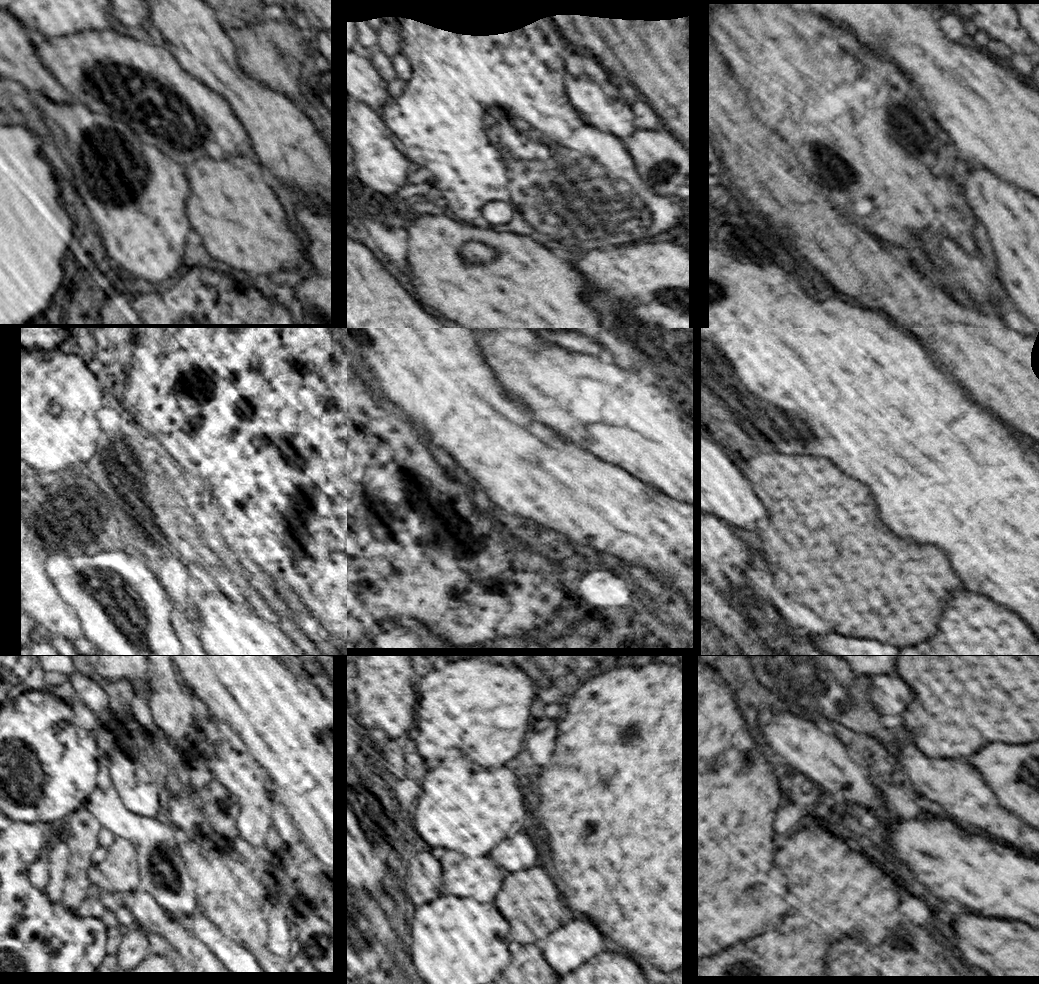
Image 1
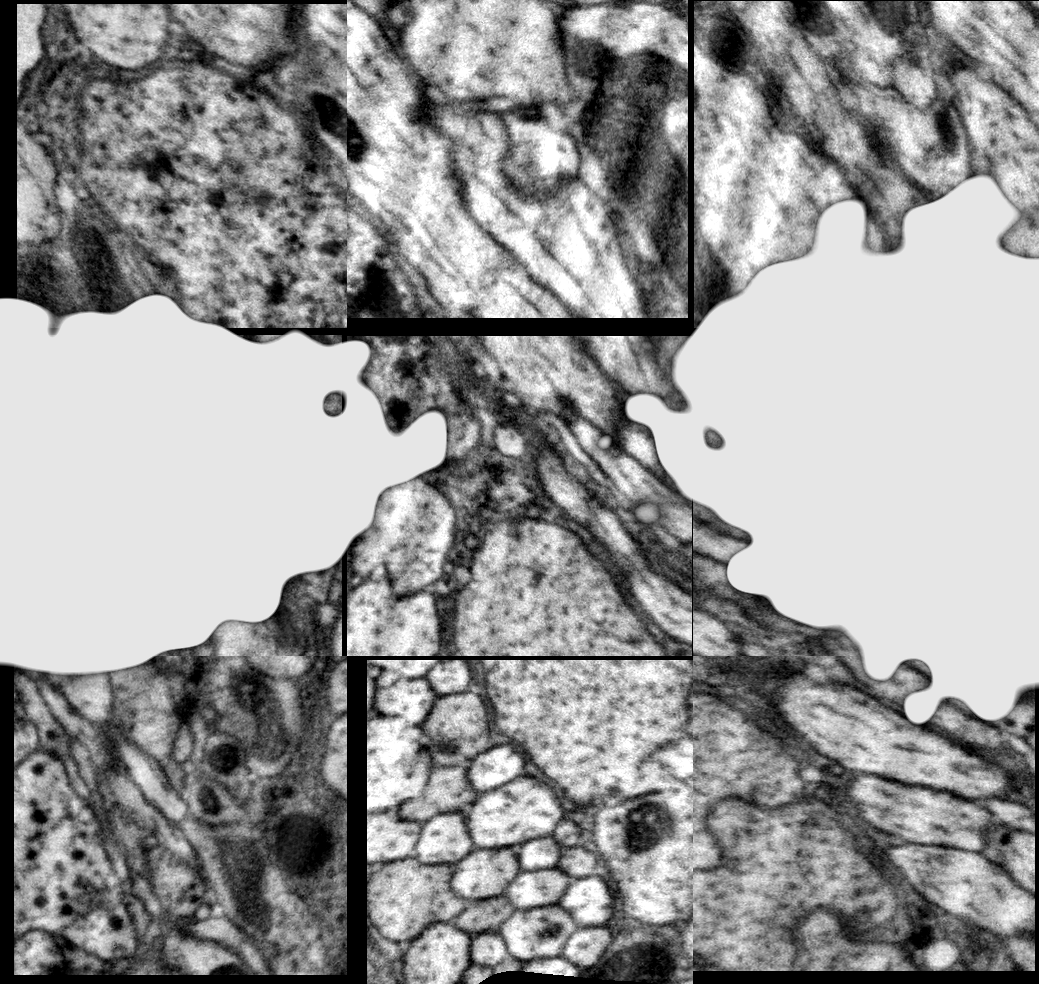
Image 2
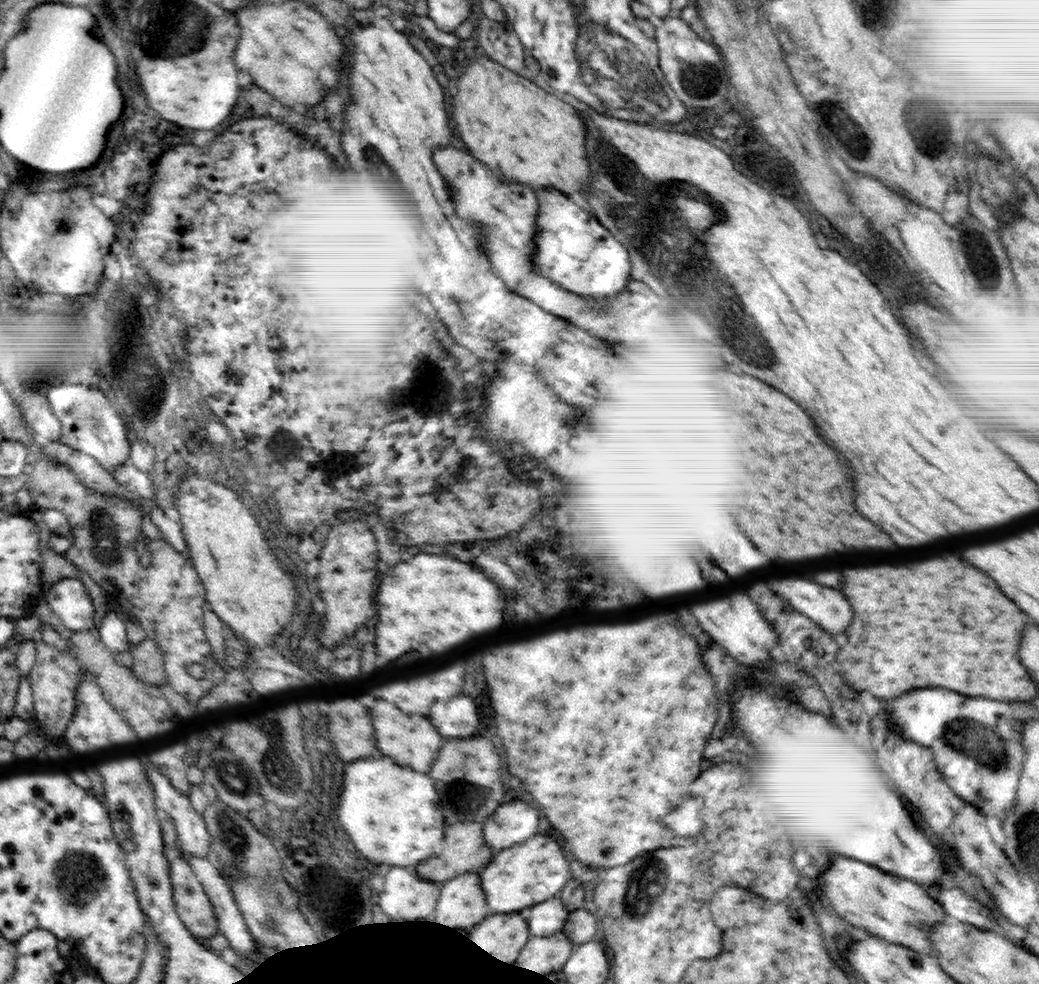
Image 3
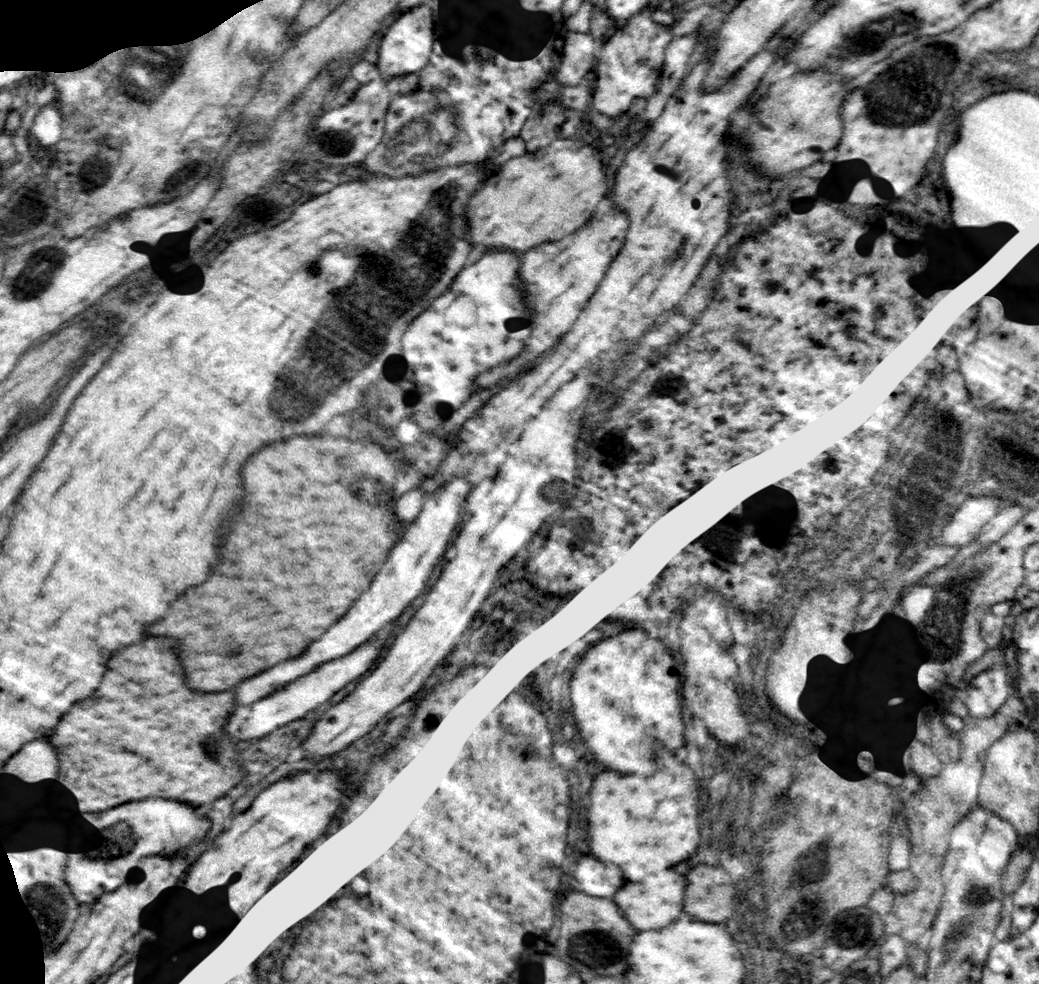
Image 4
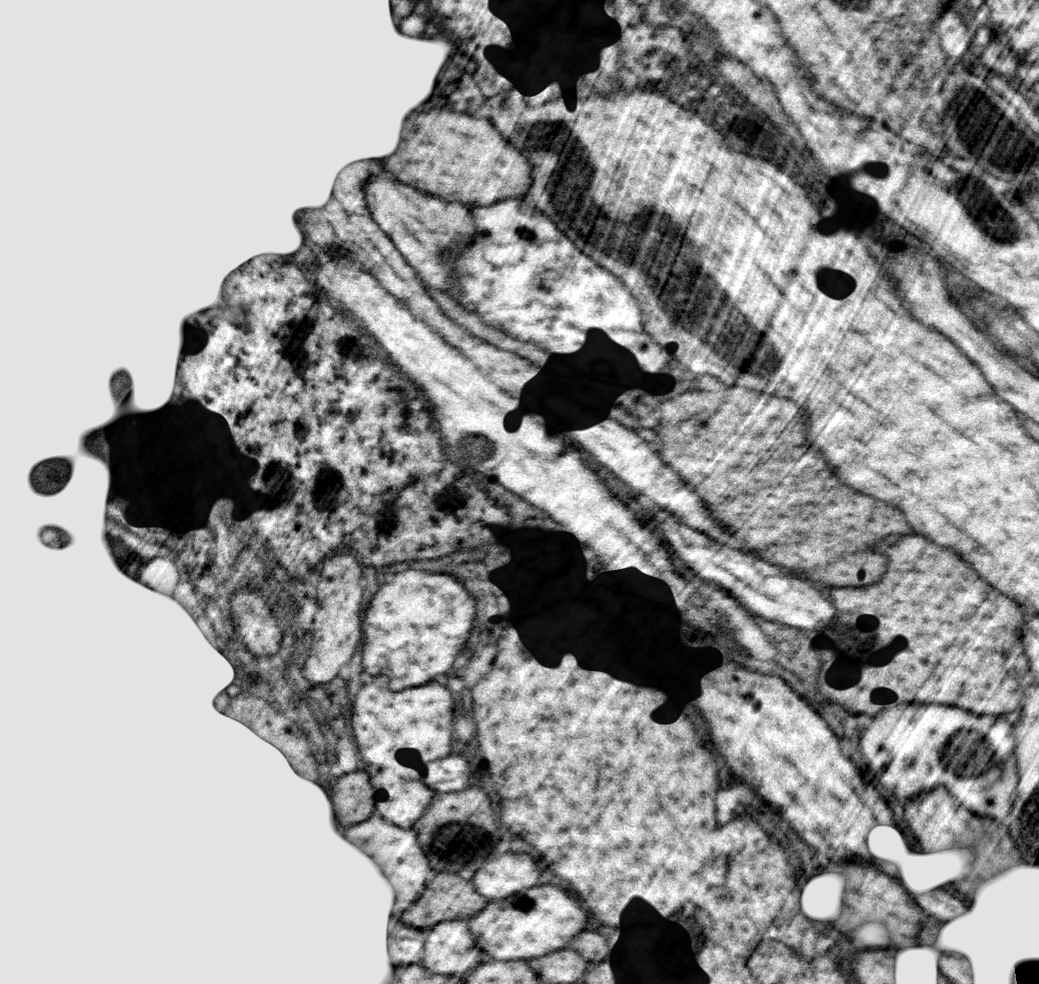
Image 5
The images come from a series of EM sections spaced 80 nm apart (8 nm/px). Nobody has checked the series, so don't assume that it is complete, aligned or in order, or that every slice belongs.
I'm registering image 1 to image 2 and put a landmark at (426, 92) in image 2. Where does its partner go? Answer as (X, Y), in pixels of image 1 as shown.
(423, 310)

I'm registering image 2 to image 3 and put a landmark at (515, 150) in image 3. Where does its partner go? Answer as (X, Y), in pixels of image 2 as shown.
(466, 56)

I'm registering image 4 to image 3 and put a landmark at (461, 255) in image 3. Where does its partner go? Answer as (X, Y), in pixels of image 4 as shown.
(583, 330)

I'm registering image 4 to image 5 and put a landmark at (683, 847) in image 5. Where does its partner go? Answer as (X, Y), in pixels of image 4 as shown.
(404, 936)

